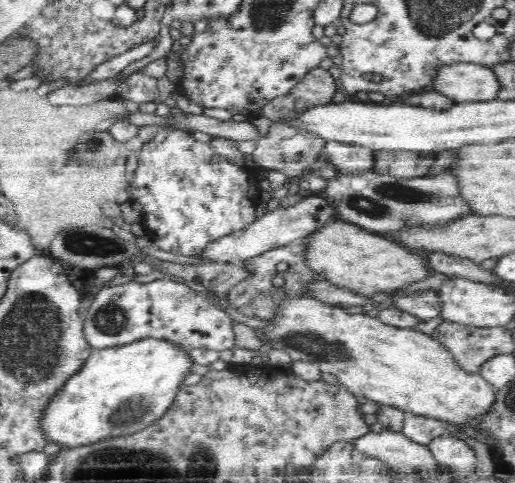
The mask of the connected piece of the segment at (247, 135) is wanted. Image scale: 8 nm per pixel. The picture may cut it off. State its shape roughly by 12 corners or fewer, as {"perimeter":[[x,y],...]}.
{"perimeter":[[205,115],[173,119],[175,128],[233,141],[256,140],[250,120],[217,120]]}

